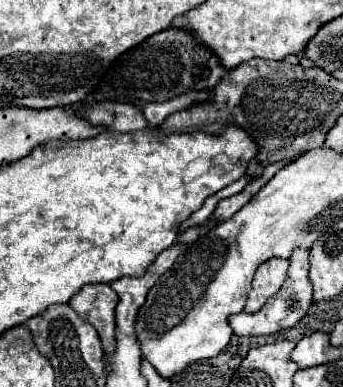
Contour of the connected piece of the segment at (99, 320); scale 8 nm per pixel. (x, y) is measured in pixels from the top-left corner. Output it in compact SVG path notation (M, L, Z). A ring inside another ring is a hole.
M86 284L68 304L82 320L96 328L102 340L104 358L110 358L116 348L114 310L118 304L118 294L110 288L110 284Z

